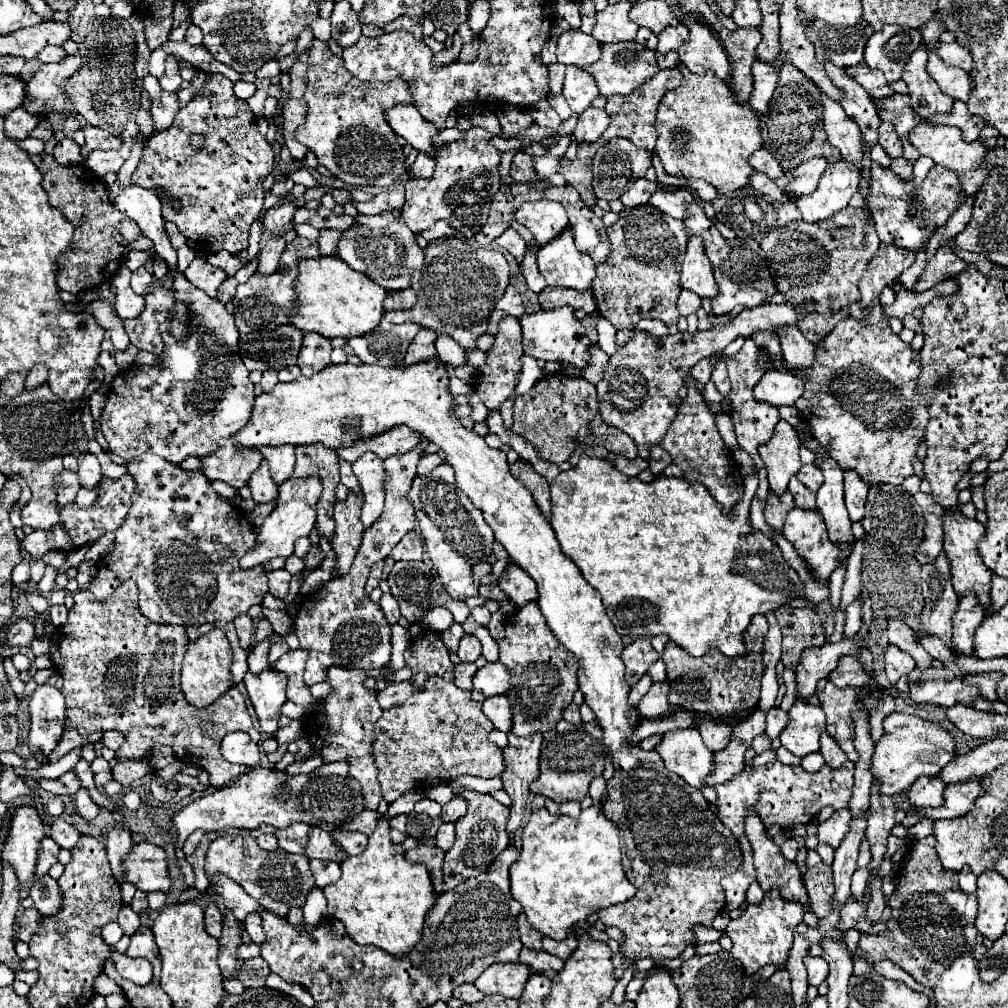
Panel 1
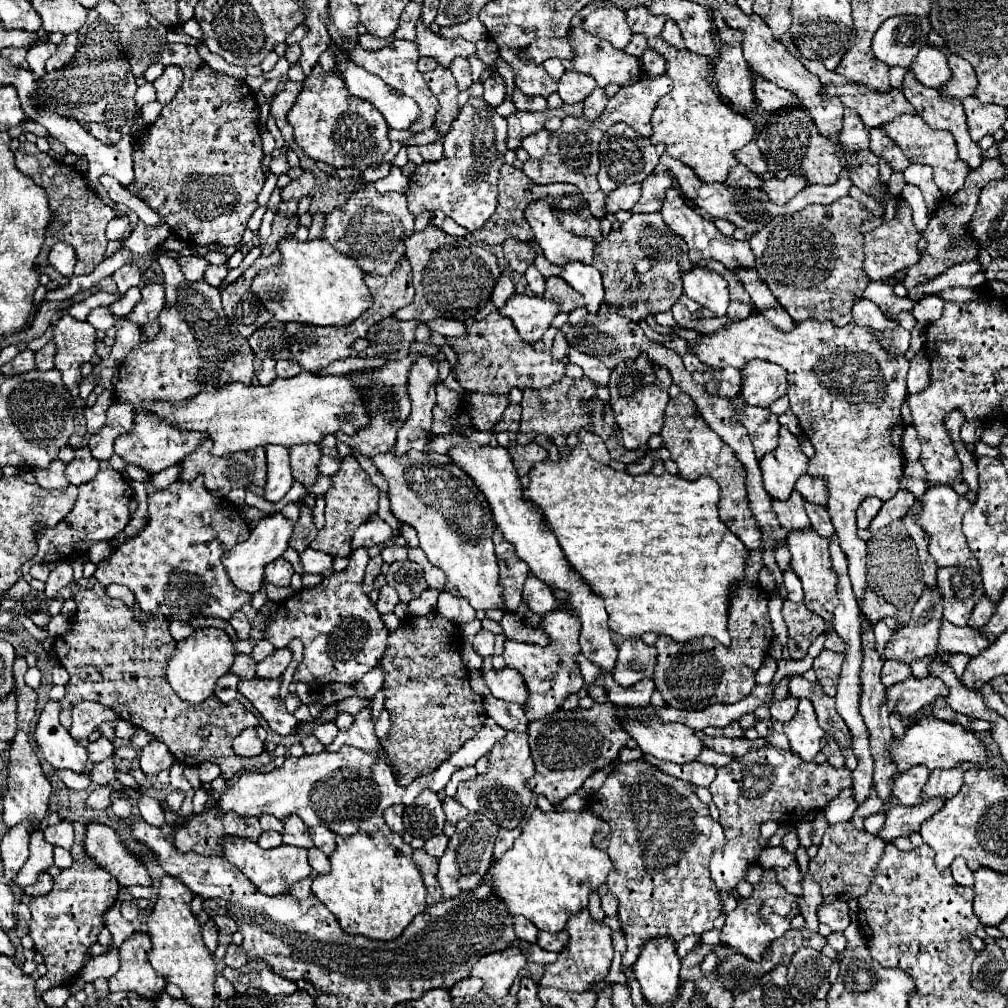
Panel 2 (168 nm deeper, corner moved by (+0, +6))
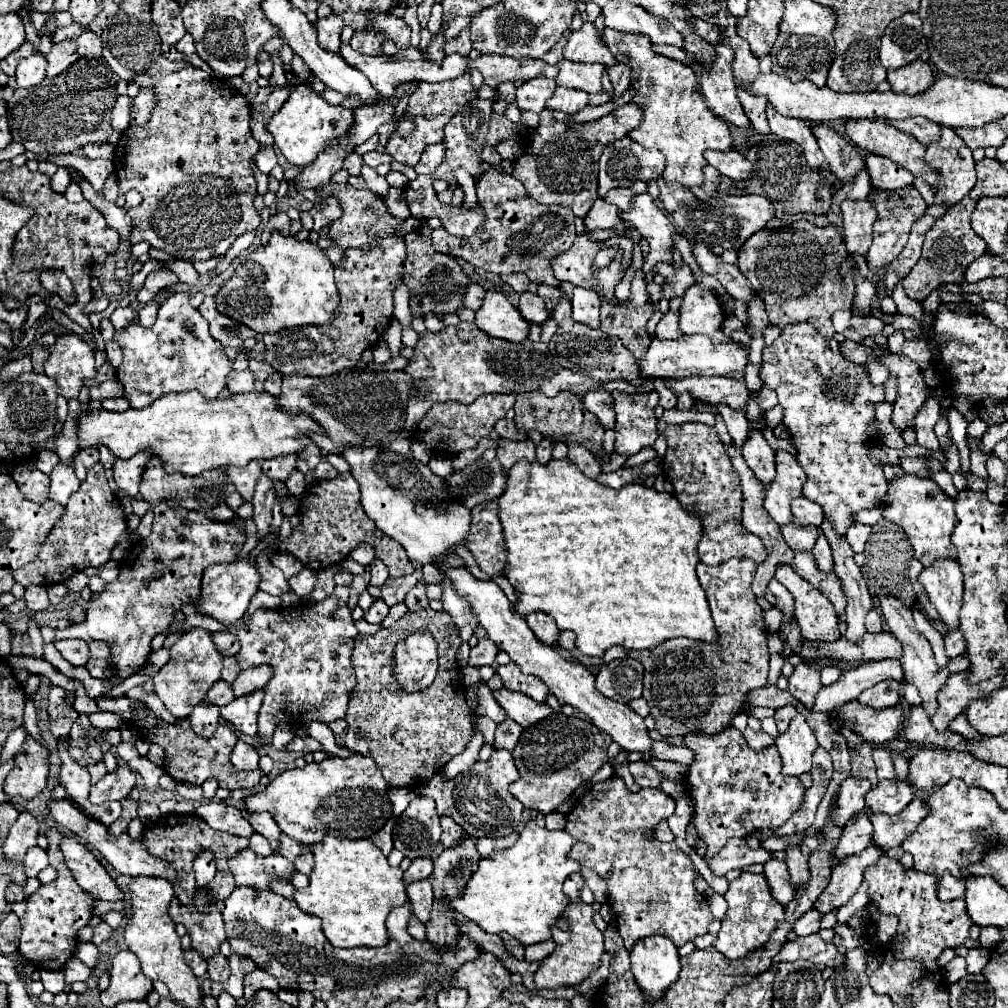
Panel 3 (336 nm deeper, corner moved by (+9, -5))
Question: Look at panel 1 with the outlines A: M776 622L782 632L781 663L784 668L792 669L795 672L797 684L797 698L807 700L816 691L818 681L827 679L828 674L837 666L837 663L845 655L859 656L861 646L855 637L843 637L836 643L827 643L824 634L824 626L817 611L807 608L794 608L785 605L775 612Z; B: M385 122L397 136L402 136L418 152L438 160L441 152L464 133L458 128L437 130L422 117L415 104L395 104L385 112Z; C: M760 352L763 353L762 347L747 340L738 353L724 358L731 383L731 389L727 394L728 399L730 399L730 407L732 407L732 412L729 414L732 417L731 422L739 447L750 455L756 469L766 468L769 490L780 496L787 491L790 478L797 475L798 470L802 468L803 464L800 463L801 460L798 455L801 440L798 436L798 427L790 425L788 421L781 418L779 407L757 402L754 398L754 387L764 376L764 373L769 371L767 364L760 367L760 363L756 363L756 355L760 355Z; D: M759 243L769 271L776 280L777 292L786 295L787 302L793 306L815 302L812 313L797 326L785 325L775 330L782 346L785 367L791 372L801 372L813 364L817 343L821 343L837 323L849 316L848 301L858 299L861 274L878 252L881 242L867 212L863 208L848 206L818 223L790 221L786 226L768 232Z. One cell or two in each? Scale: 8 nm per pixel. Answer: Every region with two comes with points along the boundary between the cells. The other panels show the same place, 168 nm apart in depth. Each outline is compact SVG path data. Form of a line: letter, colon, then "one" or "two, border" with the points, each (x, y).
A: two, border (826, 642), (821, 645), (810, 646), (806, 649), (800, 655), (795, 672)
B: two, border (441, 130), (433, 139), (433, 142), (435, 144), (449, 143)
C: two, border (780, 417), (771, 437), (757, 448), (757, 453), (765, 467)
D: two, border (797, 325), (800, 332), (816, 344)

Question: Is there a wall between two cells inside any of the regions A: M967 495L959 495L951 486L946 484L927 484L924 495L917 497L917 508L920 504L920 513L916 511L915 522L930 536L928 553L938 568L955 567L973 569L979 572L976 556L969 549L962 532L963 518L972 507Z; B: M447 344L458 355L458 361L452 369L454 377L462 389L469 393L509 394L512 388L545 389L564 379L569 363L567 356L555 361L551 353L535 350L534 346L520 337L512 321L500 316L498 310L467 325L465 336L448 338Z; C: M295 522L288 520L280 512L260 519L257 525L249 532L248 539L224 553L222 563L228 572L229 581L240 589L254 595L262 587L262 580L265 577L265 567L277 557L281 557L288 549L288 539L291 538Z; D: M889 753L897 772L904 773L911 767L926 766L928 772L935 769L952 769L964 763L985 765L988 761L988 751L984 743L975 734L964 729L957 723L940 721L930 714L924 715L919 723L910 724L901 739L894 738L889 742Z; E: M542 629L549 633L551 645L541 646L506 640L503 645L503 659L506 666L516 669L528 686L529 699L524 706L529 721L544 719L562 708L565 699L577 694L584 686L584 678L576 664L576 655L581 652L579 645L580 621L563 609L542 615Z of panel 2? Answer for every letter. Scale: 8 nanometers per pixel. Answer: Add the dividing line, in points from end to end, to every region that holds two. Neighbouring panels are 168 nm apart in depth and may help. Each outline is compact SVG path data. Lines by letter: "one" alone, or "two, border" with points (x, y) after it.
A: one
B: one
C: one
D: one
E: one

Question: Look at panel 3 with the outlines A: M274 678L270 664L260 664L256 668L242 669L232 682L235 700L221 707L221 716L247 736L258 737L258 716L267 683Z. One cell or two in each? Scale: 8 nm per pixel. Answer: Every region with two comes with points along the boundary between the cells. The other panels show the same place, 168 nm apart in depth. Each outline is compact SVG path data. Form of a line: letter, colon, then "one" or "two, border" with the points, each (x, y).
A: two, border (263, 690), (251, 691), (236, 697)

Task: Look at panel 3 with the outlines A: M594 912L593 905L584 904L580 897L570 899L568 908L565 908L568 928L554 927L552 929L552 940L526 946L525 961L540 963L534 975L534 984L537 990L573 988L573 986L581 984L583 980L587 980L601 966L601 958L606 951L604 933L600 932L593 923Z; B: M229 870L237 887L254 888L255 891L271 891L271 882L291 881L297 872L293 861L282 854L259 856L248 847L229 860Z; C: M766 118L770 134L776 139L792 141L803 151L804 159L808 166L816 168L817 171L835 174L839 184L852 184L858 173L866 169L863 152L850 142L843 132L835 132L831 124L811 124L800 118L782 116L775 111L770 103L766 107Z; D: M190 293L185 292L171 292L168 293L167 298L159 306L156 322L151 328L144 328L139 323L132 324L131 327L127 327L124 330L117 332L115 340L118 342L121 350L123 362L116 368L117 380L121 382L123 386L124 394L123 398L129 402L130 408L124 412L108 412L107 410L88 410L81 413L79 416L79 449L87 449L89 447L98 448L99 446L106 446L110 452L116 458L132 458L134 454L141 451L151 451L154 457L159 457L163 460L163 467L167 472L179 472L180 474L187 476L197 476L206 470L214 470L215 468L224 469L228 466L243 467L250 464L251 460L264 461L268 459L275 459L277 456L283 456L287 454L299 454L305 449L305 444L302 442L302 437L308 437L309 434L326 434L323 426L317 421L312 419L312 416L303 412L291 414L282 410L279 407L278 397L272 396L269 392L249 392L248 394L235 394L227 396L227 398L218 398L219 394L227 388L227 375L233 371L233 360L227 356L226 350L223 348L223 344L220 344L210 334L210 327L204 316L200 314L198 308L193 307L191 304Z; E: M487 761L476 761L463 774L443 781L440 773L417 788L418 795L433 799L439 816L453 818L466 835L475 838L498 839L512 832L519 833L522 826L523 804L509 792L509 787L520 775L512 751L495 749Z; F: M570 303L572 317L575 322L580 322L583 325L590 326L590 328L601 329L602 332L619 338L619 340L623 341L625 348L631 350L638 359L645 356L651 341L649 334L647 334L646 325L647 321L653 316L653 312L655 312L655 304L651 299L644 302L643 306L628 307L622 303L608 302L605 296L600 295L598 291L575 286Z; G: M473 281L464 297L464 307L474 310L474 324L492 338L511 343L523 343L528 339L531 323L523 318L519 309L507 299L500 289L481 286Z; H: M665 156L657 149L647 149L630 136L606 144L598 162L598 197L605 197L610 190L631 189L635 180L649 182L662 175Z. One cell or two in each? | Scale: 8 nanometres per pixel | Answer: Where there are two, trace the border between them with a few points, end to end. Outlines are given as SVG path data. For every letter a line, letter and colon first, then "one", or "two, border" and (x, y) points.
A: two, border (552, 939), (555, 945), (554, 950), (540, 963)
B: one
C: two, border (813, 124), (811, 128), (829, 172)
D: two, border (217, 398), (191, 389), (166, 393), (140, 408), (130, 408)
E: one
F: two, border (600, 295), (599, 312), (599, 328)
G: two, border (488, 288), (482, 301), (477, 313)
H: one

